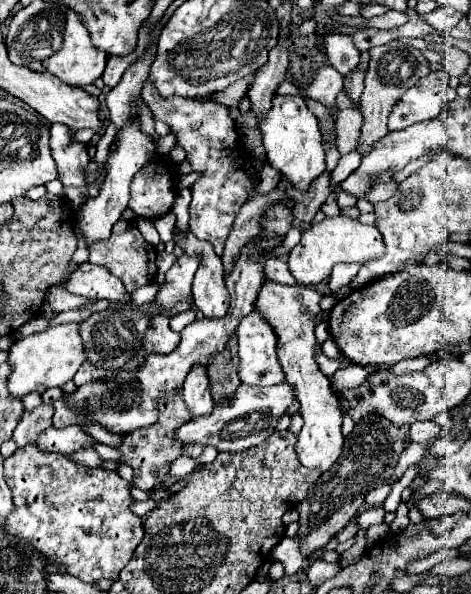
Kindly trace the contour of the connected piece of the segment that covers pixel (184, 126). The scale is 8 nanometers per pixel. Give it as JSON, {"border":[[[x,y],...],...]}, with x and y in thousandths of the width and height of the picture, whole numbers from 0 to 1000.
{"border":[[[314,136],[301,146],[301,163],[318,180],[327,200],[340,200],[361,214],[361,224],[374,231],[374,244],[395,254],[395,271],[408,278],[408,288],[425,291],[425,301],[403,315],[403,389],[420,402],[446,406],[454,412],[454,423],[471,429],[476,406],[493,386],[501,359],[518,338],[544,328],[544,315],[552,308],[552,301],[522,285],[531,268],[505,237],[501,207],[488,194],[488,184],[459,177],[459,170],[408,170],[374,160],[357,167],[340,163]]]}

